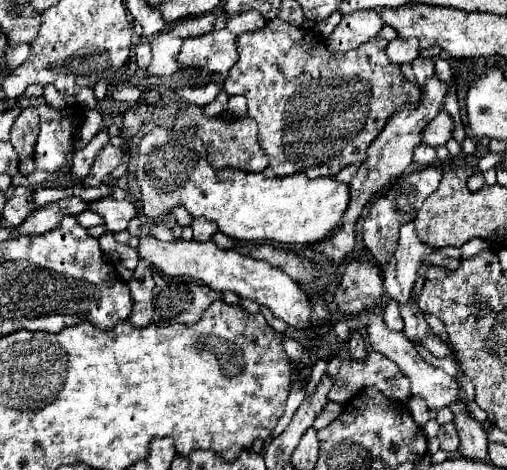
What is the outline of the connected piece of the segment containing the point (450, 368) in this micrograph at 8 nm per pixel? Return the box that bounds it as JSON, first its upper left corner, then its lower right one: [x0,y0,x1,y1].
[414,344,457,377]

